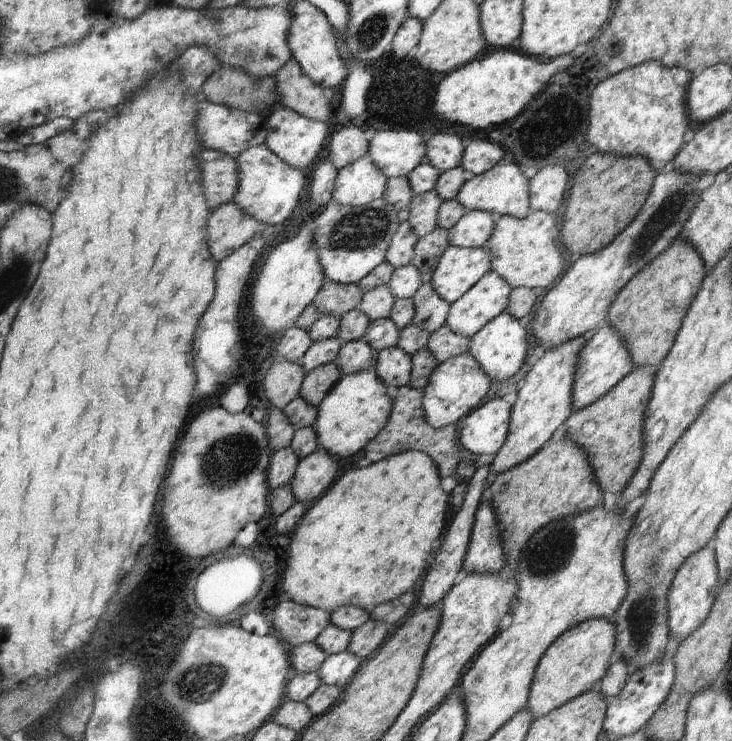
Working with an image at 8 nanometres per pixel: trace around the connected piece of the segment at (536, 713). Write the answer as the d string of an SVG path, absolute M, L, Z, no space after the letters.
M608 619L584 621L556 638L539 660L529 689L527 709L533 721L596 688L615 657L614 643L615 624Z

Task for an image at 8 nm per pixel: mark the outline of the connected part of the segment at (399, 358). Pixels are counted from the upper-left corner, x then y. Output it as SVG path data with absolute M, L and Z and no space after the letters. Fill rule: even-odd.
M396 346L379 351L373 369L387 387L398 388L410 382L411 368L411 356Z

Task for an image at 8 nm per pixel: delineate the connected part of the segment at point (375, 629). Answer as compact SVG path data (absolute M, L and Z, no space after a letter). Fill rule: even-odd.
M369 618L360 628L352 631L352 638L346 652L359 656L362 660L374 654L386 640L386 635L393 629L383 623Z

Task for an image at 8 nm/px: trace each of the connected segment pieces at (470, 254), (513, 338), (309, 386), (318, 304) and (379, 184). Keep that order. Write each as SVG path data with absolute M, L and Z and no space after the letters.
M450 245L439 258L430 284L452 304L491 270L489 248Z
M504 311L497 317L494 317L488 324L485 324L473 337L468 352L474 357L474 360L480 365L480 368L491 379L502 381L514 376L522 368L528 352L528 342L526 337L530 334L528 328L521 326L510 313Z
M335 362L319 366L309 373L306 372L299 396L308 404L317 407L342 375Z
M327 279L312 303L321 315L340 318L343 314L358 309L362 297L363 292L357 284L345 285Z
M368 154L338 171L333 192L334 202L359 207L381 199L387 176L370 160Z

